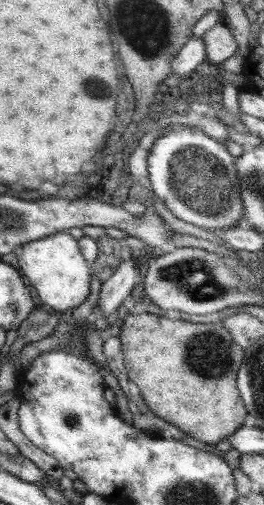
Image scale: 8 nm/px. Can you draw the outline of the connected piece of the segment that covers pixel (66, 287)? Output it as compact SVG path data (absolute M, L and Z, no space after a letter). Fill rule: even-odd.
M68 232L56 233L37 241L30 241L18 250L21 273L35 287L47 310L67 316L78 308L90 294L92 268L79 247L78 240Z

